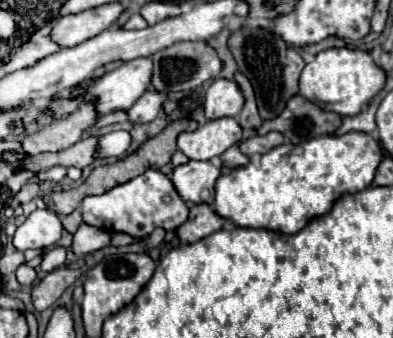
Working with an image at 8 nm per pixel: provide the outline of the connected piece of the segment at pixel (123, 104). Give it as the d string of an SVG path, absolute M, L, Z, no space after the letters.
M138 57L138 59L126 61L118 69L104 73L100 79L94 79L88 87L74 85L68 91L68 97L70 99L82 99L84 103L94 103L96 115L100 115L100 117L106 113L112 113L112 111L120 111L120 109L126 111L150 87L150 69L152 69L150 57Z

